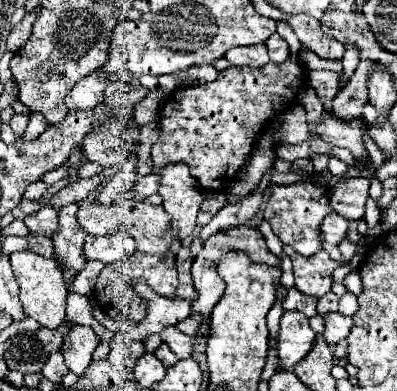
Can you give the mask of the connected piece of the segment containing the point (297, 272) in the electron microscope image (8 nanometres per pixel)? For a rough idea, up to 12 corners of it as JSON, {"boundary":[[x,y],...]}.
{"boundary":[[284,246],[292,258],[296,288],[322,298],[340,262],[324,250],[302,256]]}

